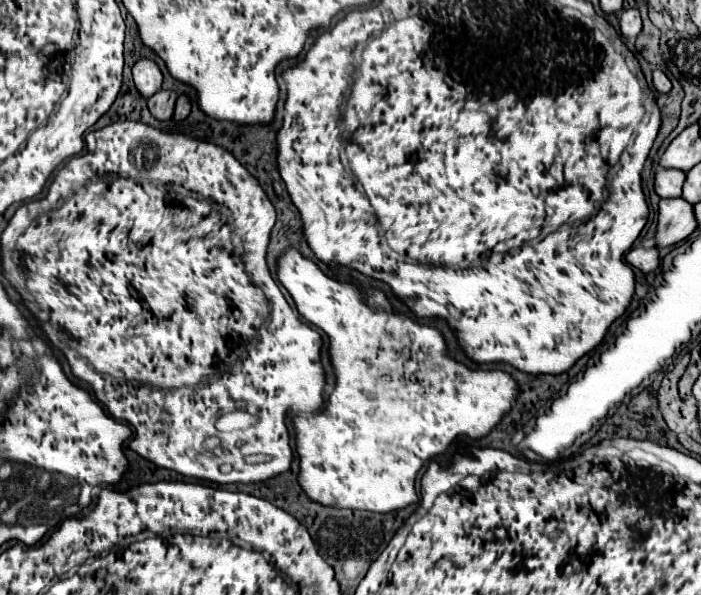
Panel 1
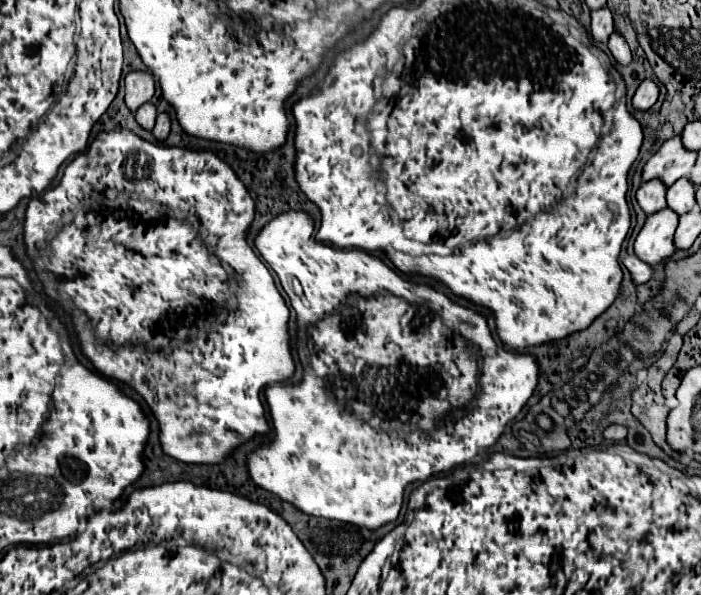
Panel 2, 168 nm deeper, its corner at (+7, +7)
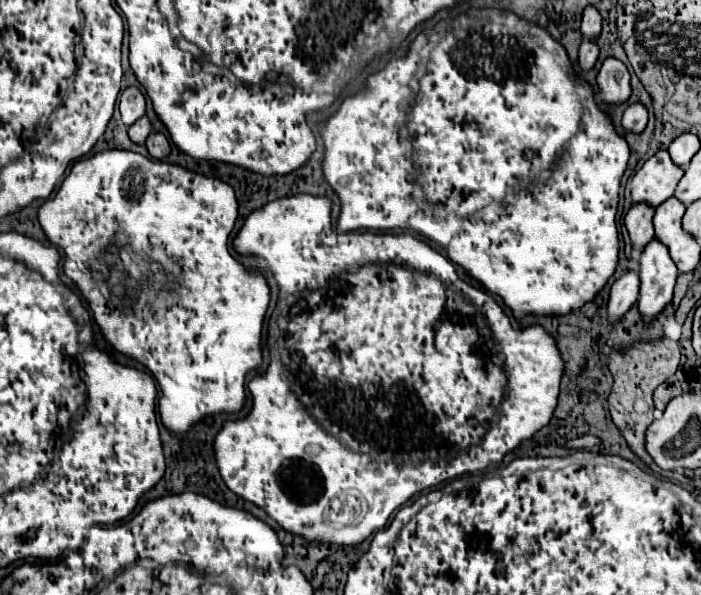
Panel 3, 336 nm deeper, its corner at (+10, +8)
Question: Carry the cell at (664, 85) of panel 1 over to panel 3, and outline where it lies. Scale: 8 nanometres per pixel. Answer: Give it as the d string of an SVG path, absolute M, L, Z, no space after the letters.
M632 103L626 107L624 111L624 117L622 117L622 127L626 131L634 131L634 133L640 133L644 131L646 127L646 121L648 121L648 109L644 103Z

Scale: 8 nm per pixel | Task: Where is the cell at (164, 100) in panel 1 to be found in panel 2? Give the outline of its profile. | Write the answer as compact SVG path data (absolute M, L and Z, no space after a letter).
M151 102L143 104L141 110L135 112L135 120L137 120L137 124L139 124L141 128L145 128L145 130L153 130L153 126L155 126L155 118L157 118L157 110L155 110L155 106L153 106Z

